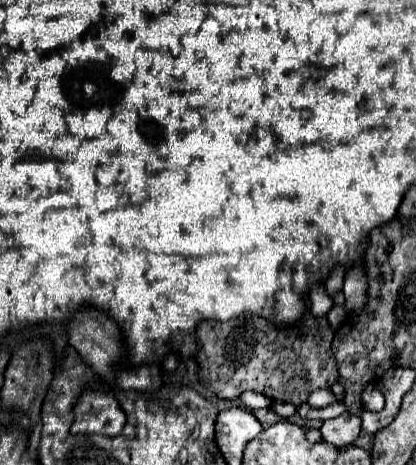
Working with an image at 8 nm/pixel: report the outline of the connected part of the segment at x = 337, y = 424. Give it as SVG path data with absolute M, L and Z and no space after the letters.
M340 414L338 418L332 420L324 420L320 426L322 432L322 440L330 442L330 444L352 444L354 438L360 434L360 418L352 416L352 414Z

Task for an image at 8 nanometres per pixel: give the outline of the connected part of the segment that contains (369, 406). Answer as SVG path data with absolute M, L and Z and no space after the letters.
M368 384L368 386L364 388L364 392L362 392L362 404L364 404L366 410L372 410L372 412L382 410L382 406L384 406L384 396L382 396L382 392L380 392L376 386Z

